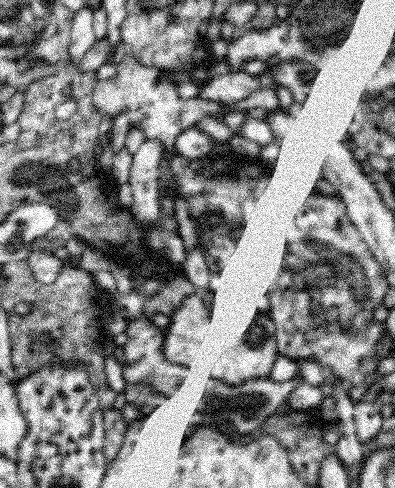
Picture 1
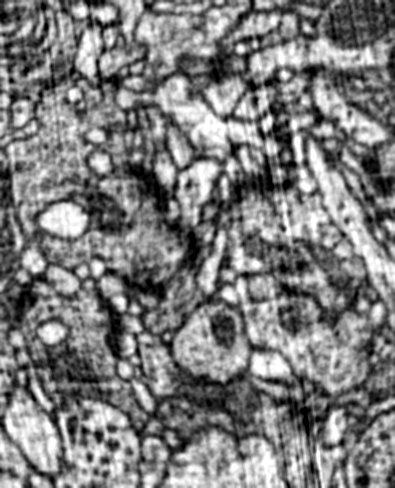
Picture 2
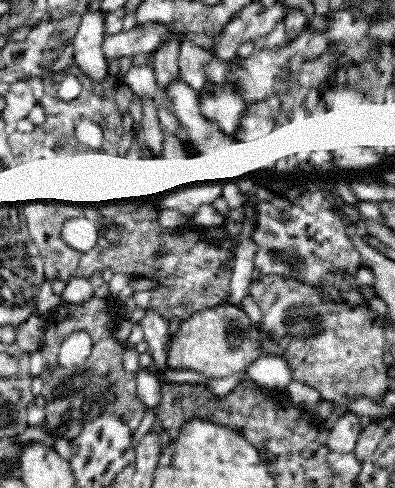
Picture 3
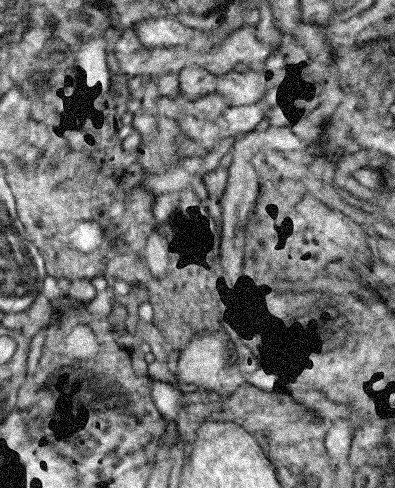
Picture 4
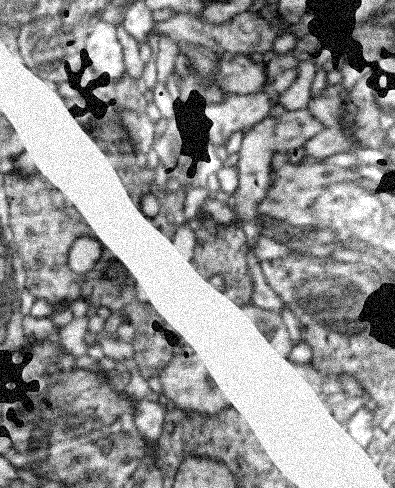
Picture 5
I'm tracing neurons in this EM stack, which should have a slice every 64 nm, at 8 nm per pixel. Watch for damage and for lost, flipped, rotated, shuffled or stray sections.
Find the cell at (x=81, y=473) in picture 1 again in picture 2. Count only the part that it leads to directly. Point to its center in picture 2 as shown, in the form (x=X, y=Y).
(x=101, y=448)

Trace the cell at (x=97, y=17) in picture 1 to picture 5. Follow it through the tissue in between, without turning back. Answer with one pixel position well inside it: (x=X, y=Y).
(x=138, y=19)

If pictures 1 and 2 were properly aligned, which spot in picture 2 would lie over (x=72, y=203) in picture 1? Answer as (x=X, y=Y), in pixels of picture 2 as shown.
(x=104, y=206)

